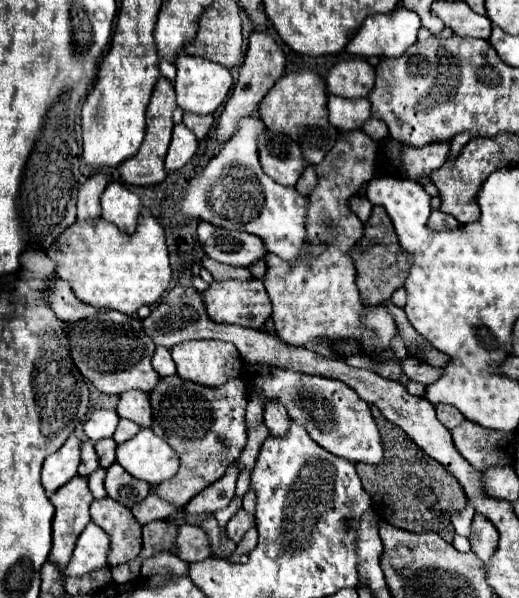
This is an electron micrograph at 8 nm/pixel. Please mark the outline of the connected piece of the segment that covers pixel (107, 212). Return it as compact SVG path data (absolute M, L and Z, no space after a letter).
M110 182L100 198L102 218L116 224L120 232L132 234L136 230L142 204L134 192L120 182Z

